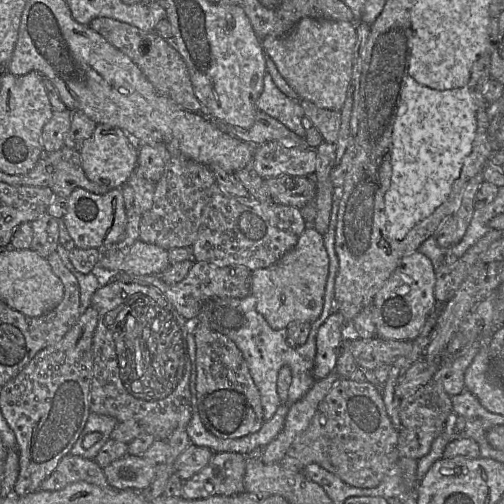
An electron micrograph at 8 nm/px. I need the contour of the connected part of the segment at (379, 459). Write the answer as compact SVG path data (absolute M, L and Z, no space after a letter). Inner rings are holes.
M339 379L319 403L308 427L294 439L285 456L296 459L301 467L316 463L350 486L373 488L390 468L398 464L398 438L399 431L386 412L381 390L368 381Z

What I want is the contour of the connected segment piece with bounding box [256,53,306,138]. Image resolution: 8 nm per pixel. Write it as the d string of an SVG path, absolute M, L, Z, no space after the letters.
M265 53L267 72L263 80L263 91L257 100L258 110L275 118L299 137L305 138L302 124L305 112L299 97L278 71L270 56Z

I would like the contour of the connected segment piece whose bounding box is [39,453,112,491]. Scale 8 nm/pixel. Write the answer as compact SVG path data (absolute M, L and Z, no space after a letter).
M65 455L40 484L39 489L44 491L61 490L69 484L84 481L101 488L112 488L101 468L94 459L81 456Z

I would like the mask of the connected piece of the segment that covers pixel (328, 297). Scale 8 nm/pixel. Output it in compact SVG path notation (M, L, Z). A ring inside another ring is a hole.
M342 189L335 192L329 227L323 235L324 245L329 257L329 274L325 288L323 310L320 316L312 322L308 339L303 345L293 346L288 343L286 330L272 329L265 318L257 311L256 300L252 295L244 299L212 299L203 305L194 321L187 321L188 334L192 333L192 322L197 322L217 333L225 335L236 344L247 363L253 382L259 390L264 422L271 419L280 406L277 380L282 366L289 366L292 373L292 383L288 392L288 400L285 403L287 406L291 406L303 398L316 381L313 377L316 337L320 326L333 312L335 278L339 268L339 260L335 250L335 234L341 198Z

